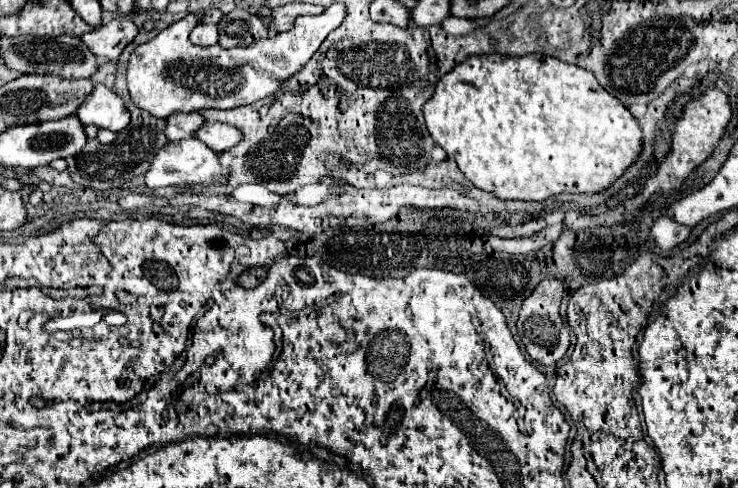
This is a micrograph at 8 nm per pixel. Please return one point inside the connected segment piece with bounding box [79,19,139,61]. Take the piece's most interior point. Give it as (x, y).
(107, 41)

